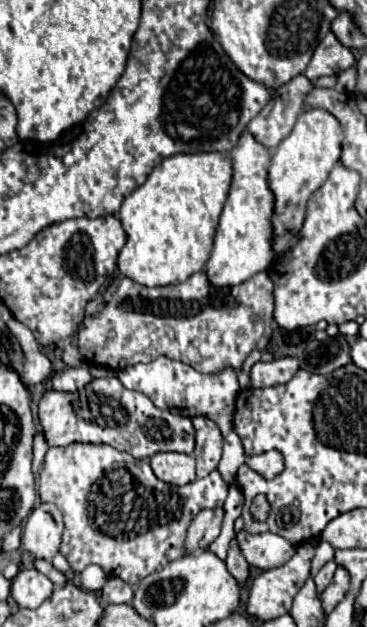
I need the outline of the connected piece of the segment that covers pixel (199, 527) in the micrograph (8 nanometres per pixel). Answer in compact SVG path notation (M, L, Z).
M205 509L201 511L189 525L187 537L185 537L185 553L193 551L203 551L207 549L221 531L221 521L223 521L223 509Z

